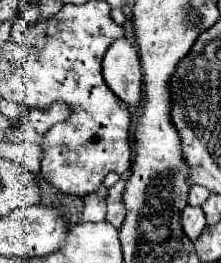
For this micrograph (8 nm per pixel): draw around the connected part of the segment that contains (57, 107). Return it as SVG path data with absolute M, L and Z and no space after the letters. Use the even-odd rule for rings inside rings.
M52 103L52 107L46 109L30 109L30 123L34 125L38 135L44 135L52 125L68 119L72 111L64 107L64 103Z

